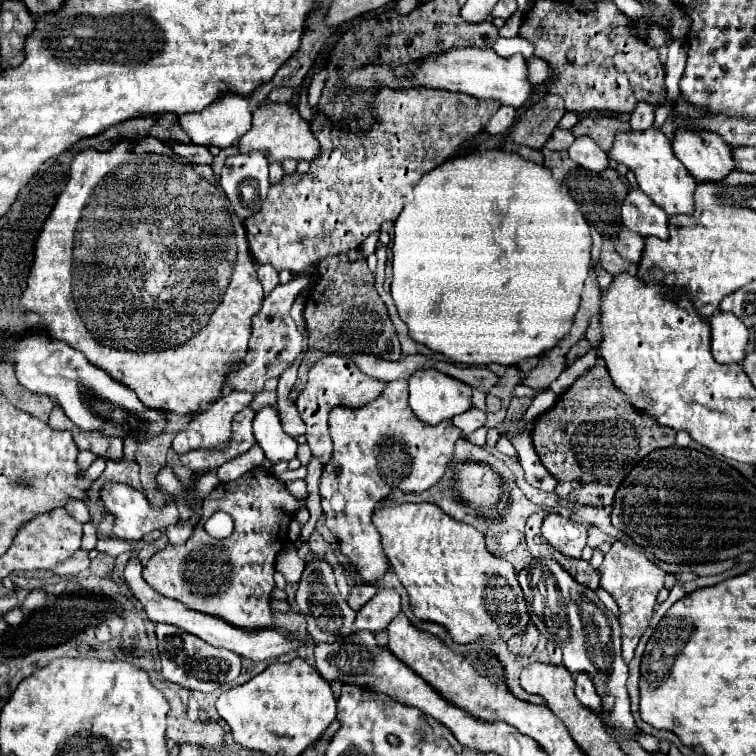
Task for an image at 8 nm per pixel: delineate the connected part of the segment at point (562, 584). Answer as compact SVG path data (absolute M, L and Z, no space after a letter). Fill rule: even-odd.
M532 559L532 563L518 573L518 581L524 591L530 621L546 639L554 641L562 649L564 667L570 673L586 671L592 677L598 695L604 699L602 705L608 713L608 721L616 727L620 735L634 737L636 725L630 713L630 697L626 691L628 665L620 657L618 619L604 607L596 591L578 583L554 559Z

